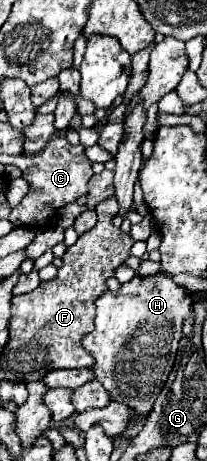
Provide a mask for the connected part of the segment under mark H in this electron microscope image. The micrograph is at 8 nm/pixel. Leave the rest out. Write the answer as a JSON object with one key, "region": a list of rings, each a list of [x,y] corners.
{"region":[[[163,274],[145,278],[135,276],[131,282],[123,284],[117,292],[105,292],[95,304],[97,304],[95,328],[81,340],[83,348],[95,358],[95,364],[91,366],[93,376],[105,386],[113,402],[121,402],[131,408],[133,412],[131,420],[147,416],[153,410],[153,404],[173,368],[179,338],[183,336],[181,324],[191,314],[191,294]]]}

